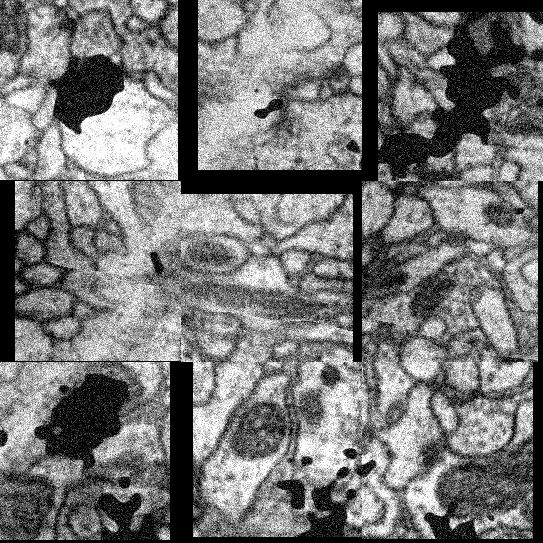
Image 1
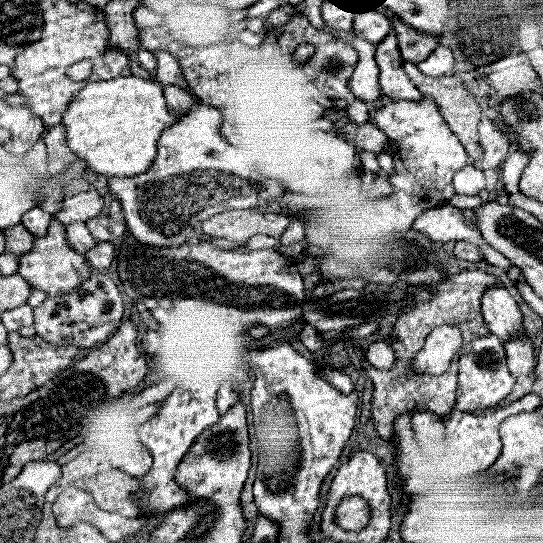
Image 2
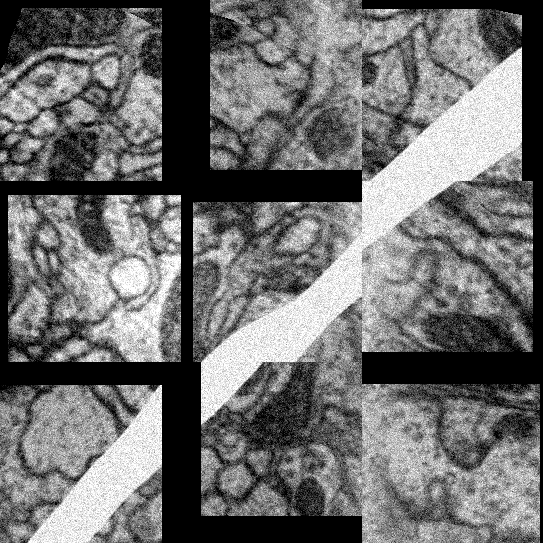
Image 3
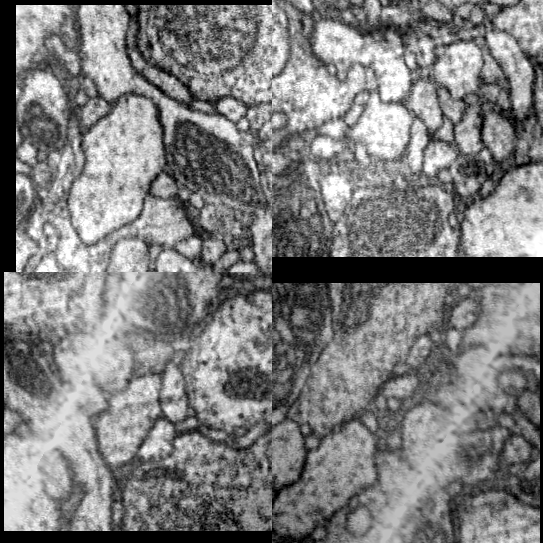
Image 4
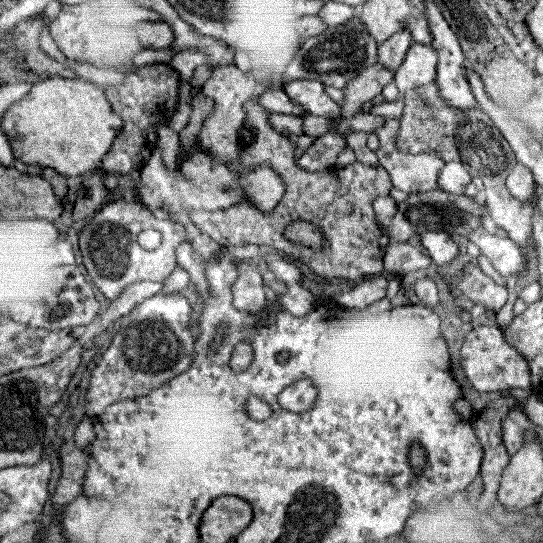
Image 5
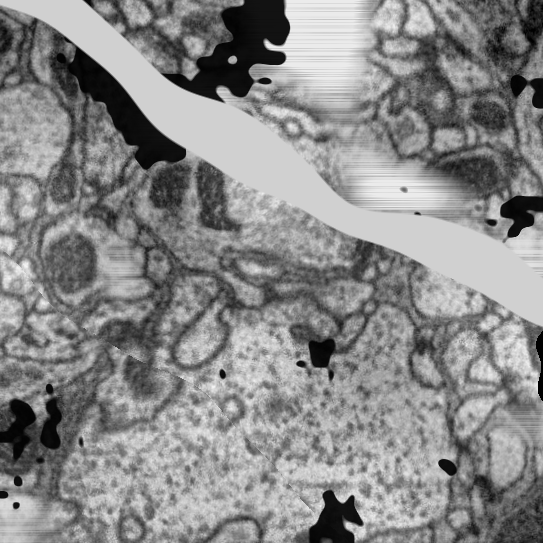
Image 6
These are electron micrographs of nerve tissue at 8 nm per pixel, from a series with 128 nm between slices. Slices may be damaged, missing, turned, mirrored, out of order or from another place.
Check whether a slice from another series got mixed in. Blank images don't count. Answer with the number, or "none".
4

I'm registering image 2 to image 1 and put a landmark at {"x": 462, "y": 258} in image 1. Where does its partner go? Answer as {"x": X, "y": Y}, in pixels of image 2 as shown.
{"x": 478, "y": 270}

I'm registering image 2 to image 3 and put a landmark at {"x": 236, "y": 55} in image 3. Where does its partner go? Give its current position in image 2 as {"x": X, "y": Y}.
{"x": 449, "y": 152}

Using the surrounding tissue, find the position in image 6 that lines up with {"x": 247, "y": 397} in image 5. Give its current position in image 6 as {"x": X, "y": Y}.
{"x": 226, "y": 397}

